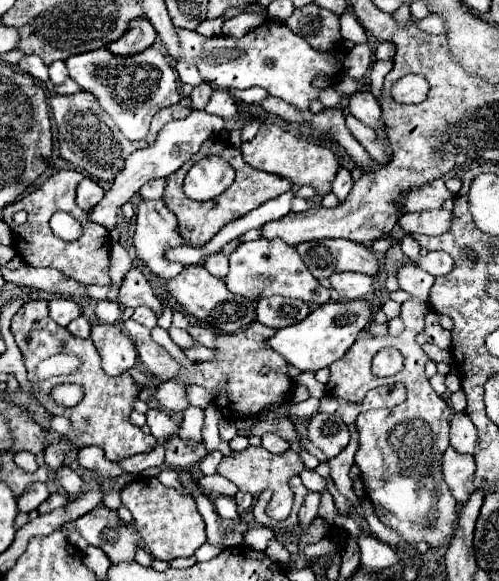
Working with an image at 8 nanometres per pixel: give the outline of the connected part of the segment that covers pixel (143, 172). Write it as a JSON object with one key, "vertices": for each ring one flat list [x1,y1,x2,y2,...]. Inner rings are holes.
{"vertices":[[190,107,190,115,188,115,186,119,166,123,166,125,160,129,160,133,158,133,158,137,156,137,156,141,154,141,152,145,148,145,146,149,138,149,138,151,134,151,132,155,126,157,124,169,116,175,116,179,114,179,110,191,106,193,106,197,102,199,102,203,98,203,98,205,88,213,90,219,96,221,96,223,102,223,102,225,108,227,108,229,110,229,110,227,116,227,116,211,118,211,126,201,130,201,130,199,140,191,140,187,142,187,144,183,148,183,148,181,152,181,152,179,158,179,158,177,168,177,168,175,172,175,174,171,178,171,178,169,184,165,184,161,188,161,188,159,200,149,200,145,202,145,208,137,218,135,220,131,242,129,242,127,246,127,248,123,258,121,258,119,260,119,258,115,252,115,252,113,246,113,246,111,238,111,238,115,230,117,230,123,226,123,226,119,222,119,222,117,218,117,218,115,210,115,210,113,206,113,206,111,198,111,198,109]]}

